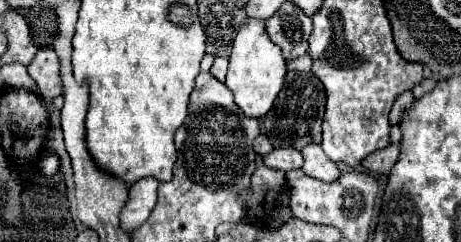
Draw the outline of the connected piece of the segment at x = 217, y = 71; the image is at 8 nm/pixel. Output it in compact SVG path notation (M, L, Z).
M219 56L219 58L215 58L215 62L213 62L213 66L211 66L211 74L219 80L219 82L223 82L225 80L225 72L227 72L227 58L223 58L223 56Z

